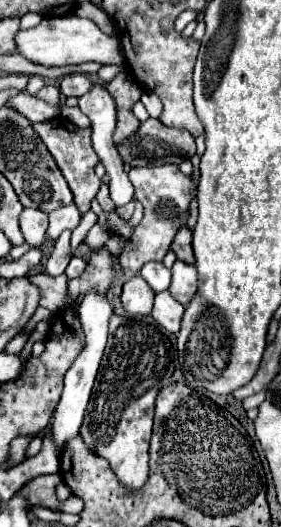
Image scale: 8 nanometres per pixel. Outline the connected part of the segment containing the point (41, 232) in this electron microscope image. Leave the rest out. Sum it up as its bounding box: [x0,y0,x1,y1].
[19,209,49,247]

